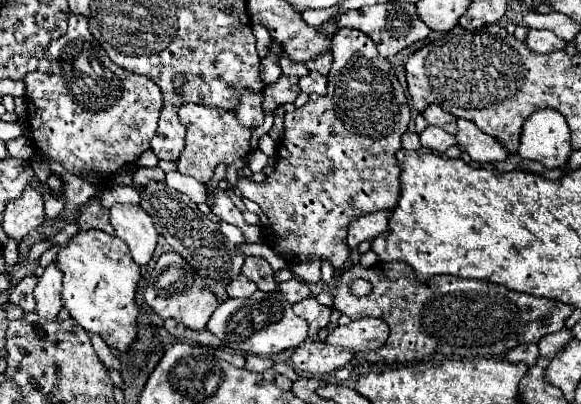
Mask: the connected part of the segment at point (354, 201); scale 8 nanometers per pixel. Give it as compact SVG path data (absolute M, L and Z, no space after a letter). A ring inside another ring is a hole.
M341 28L337 34L335 34L335 40L333 40L333 48L331 48L331 54L333 54L333 66L331 66L331 72L327 76L329 80L329 86L327 86L327 96L313 96L309 98L309 102L293 112L287 112L285 114L285 134L279 142L279 148L277 148L277 166L273 170L271 176L267 176L265 182L257 184L257 182L249 182L247 178L239 178L237 182L237 188L241 192L241 196L257 202L263 210L263 214L267 216L269 220L269 226L263 228L263 242L275 252L279 254L281 258L285 258L287 262L311 262L311 260L321 260L321 262L331 262L333 270L343 270L345 264L347 264L347 258L349 258L349 248L345 246L345 236L347 236L347 226L351 220L359 218L359 216L365 216L365 214L371 214L371 212L379 212L379 210L393 210L395 204L399 202L399 164L395 160L395 152L401 148L401 136L407 132L407 126L409 126L409 114L411 114L411 108L407 104L407 96L405 96L405 90L401 88L401 82L397 80L389 60L385 60L383 56L379 56L377 48L375 48L375 42L359 32L359 30L351 30L351 28Z

